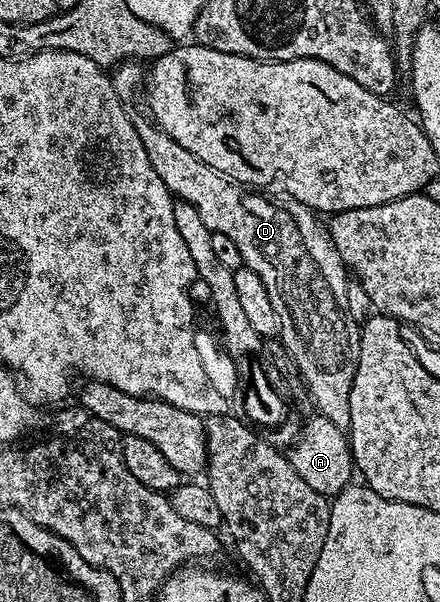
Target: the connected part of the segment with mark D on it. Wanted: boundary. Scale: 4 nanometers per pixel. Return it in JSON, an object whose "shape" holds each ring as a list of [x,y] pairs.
{"shape":[[[143,117],[135,119],[136,131],[138,140],[142,140],[142,148],[146,148],[146,156],[150,156],[150,164],[154,164],[154,172],[162,176],[166,188],[173,196],[196,207],[206,228],[210,228],[213,234],[230,236],[230,240],[238,244],[244,265],[258,272],[258,280],[262,280],[266,296],[270,296],[270,304],[274,304],[274,312],[280,321],[279,341],[290,352],[294,364],[298,364],[313,407],[320,416],[336,424],[340,430],[347,431],[350,424],[350,388],[360,351],[360,326],[350,318],[347,311],[346,288],[350,274],[338,256],[332,239],[328,237],[325,223],[320,223],[321,219],[306,204],[291,200],[271,202],[264,195],[267,193],[245,188],[239,182],[225,178],[223,174],[210,168],[210,164],[198,160],[194,152],[186,152],[186,148],[182,148],[178,140],[174,140],[156,125],[151,117]]]}

